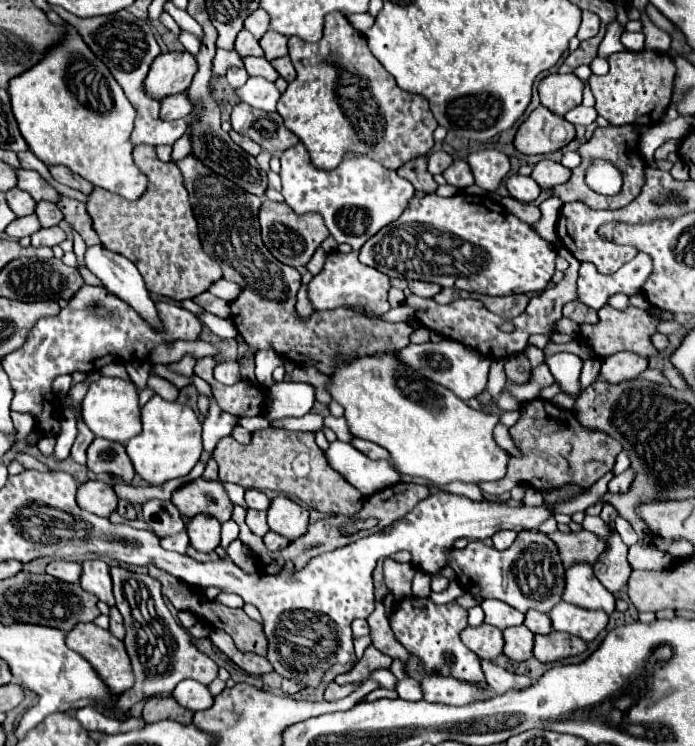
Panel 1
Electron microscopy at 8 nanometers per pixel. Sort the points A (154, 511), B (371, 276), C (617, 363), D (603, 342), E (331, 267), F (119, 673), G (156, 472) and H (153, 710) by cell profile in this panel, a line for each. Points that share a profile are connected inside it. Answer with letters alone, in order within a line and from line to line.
A
B E
C
D
F
G
H

